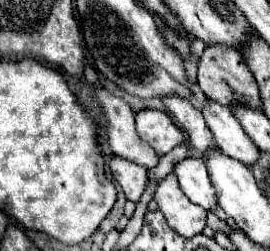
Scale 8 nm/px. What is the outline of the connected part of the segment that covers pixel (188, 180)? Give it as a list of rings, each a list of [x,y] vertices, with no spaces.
[[[186,158],[176,164],[174,172],[178,176],[180,188],[194,204],[202,206],[206,212],[214,212],[218,208],[216,190],[212,190],[212,182],[202,160]]]

